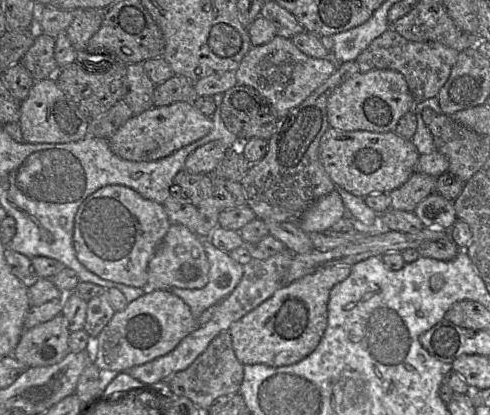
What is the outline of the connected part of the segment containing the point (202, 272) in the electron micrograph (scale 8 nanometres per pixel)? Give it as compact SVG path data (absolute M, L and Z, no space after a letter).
M171 224L168 232L166 233L162 243L160 244L159 248L153 255L153 257L150 259L148 263L148 280L147 280L147 286L150 288L150 290L170 290L172 288L182 288L182 289L201 289L207 285L209 282L209 272L210 272L210 263L208 261L208 257L206 255L204 246L203 246L203 239L202 238L208 238L208 237L199 237L193 232L191 232L186 226L181 224Z

